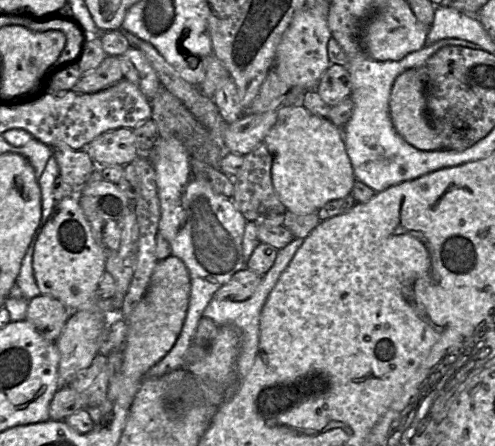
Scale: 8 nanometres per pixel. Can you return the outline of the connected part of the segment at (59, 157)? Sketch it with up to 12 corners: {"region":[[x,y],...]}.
{"region":[[52,149],[59,177],[83,187],[98,166],[86,149]]}

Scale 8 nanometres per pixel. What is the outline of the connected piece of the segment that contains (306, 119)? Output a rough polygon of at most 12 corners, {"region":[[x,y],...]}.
{"region":[[283,105],[264,144],[287,211],[352,193],[342,129]]}

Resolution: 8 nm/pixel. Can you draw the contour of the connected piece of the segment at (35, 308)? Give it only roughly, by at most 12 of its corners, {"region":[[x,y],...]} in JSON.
{"region":[[58,299],[29,300],[26,320],[56,341],[71,312]]}

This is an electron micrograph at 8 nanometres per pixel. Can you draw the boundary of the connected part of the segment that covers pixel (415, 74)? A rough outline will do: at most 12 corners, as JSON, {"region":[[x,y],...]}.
{"region":[[423,68],[396,78],[389,112],[397,133],[423,151],[444,148],[427,116]]}

